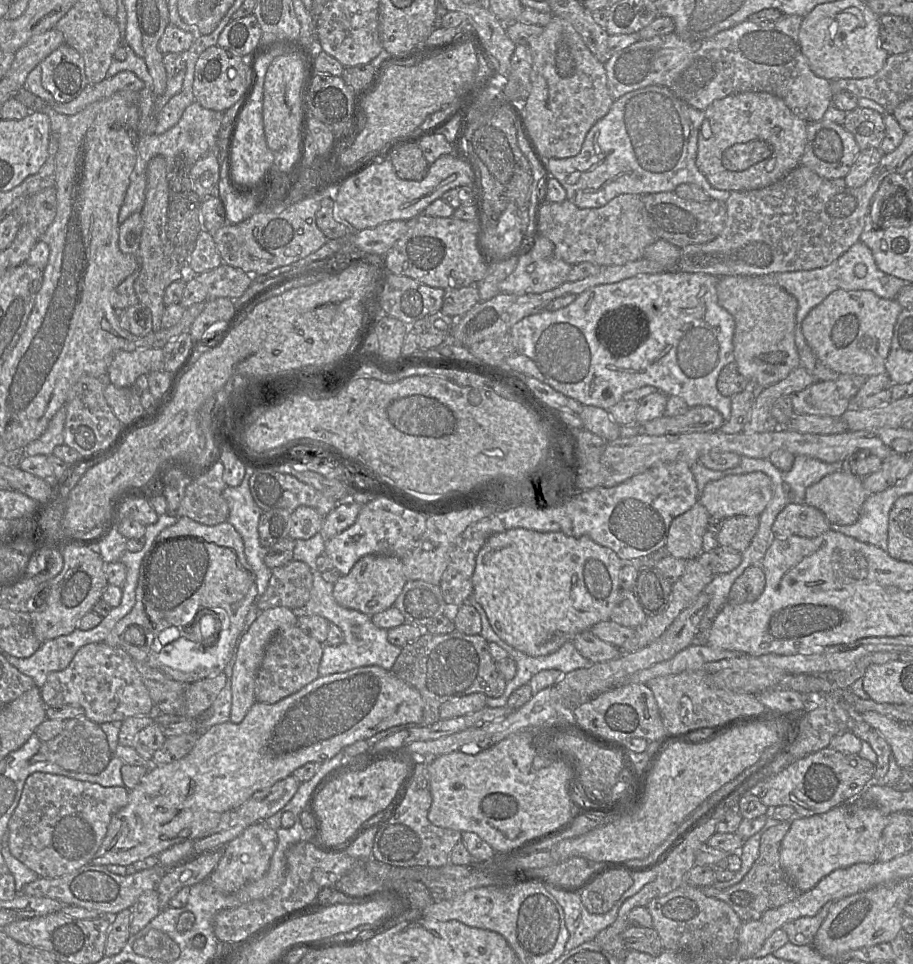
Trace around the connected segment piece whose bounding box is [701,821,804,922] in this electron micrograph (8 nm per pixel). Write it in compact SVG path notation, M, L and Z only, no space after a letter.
M782 821L764 832L760 840L759 856L739 883L726 889L703 887L701 888L703 893L727 903L742 922L757 920L767 910L778 908L799 897L804 892L792 884L780 863L780 847L790 826L791 821Z

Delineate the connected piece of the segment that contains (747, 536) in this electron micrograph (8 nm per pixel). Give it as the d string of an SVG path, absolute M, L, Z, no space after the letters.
M737 515L723 519L718 532L718 547L742 553L750 545L759 527L759 516Z

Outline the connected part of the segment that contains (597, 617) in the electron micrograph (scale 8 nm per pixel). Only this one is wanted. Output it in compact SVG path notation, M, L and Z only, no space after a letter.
M515 528L490 536L478 552L472 575L473 596L483 607L492 630L500 639L528 656L546 656L557 651L566 642L571 642L577 634L589 630L599 622L610 619L610 614L620 590L619 572L623 564L614 551L597 544L588 536L575 538L561 532L537 532L524 528Z

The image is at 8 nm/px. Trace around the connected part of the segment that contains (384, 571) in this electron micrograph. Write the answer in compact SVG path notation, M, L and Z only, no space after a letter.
M365 555L348 574L342 575L334 583L333 596L339 605L373 616L394 605L407 581L400 558L391 555Z

